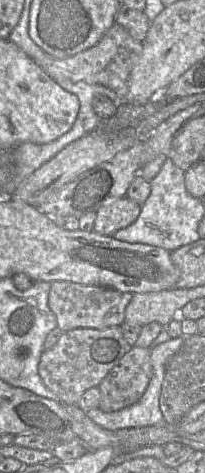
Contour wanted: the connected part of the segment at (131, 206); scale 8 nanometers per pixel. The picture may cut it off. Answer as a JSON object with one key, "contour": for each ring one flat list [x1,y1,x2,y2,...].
{"contour":[[127,196,107,202,96,211,93,231,113,236,116,231,135,222,140,211,141,205]]}

